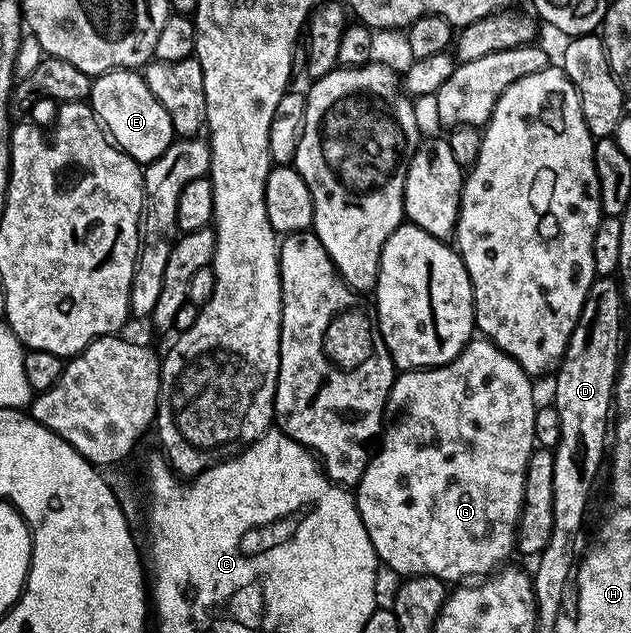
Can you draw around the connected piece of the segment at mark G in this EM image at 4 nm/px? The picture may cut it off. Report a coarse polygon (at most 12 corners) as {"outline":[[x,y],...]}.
{"outline":[[467,341],[395,376],[356,486],[379,562],[462,583],[515,552],[536,400]]}

